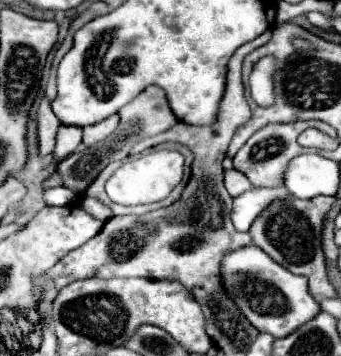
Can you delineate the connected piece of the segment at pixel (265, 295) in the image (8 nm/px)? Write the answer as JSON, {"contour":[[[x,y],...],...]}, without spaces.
{"contour":[[[256,245],[228,253],[222,261],[224,289],[234,299],[238,309],[248,317],[248,321],[264,333],[276,339],[288,337],[294,329],[302,327],[306,321],[314,319],[322,309],[308,291],[308,281],[302,275],[294,275],[282,265],[274,263]]]}

